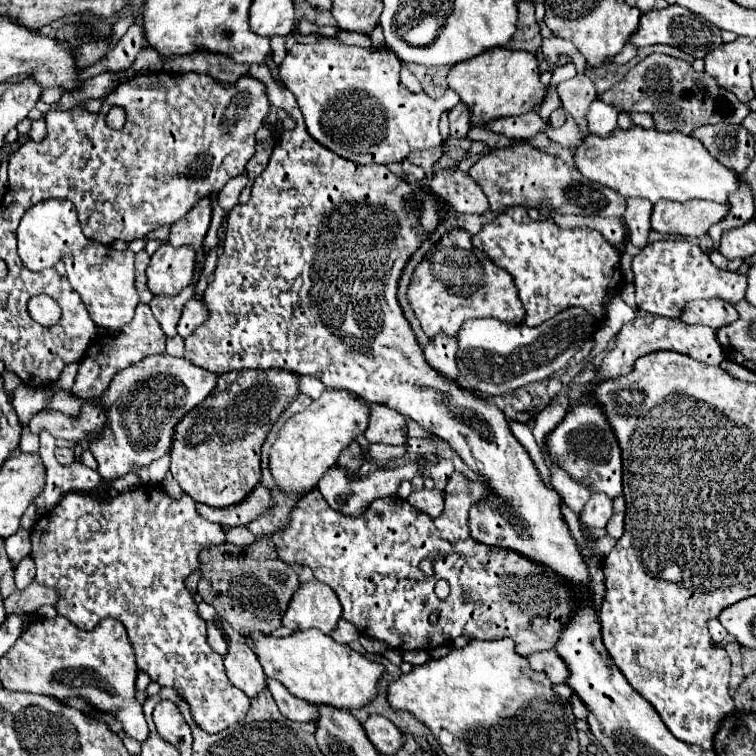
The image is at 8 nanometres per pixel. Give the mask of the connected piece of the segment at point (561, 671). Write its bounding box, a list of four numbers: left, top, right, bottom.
[528,651,570,683]

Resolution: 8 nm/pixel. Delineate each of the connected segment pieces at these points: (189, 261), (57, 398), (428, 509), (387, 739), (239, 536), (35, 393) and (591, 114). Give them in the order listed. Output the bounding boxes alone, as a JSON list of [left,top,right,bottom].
[[146,243,194,295],[50,391,80,415],[406,489,444,517],[362,715,402,755],[226,527,256,547],[12,383,46,427],[588,101,618,137]]

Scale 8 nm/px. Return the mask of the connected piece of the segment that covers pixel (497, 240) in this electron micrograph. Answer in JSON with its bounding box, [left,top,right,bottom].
[472,207,620,327]

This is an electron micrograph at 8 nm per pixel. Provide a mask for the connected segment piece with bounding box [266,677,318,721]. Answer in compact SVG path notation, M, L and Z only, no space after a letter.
M266 677L266 689L272 693L280 713L284 717L288 717L290 721L310 721L312 717L318 715L312 705L292 697L292 693L288 693L288 689L284 689L284 685L280 685L280 681L272 681L270 677Z

